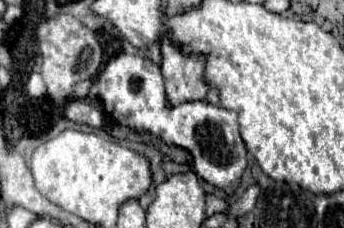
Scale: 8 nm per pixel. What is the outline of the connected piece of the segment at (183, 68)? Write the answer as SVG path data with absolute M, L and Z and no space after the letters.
M168 37L162 39L162 75L168 107L178 107L186 101L206 99L208 85L202 81L202 71L202 57L186 57L180 49L172 47Z

